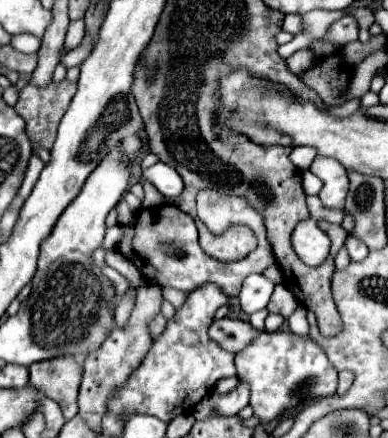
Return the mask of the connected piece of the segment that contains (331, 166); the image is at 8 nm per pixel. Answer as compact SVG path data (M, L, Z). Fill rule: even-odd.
M317 157L311 163L309 171L323 181L323 189L319 193L319 199L323 201L323 205L331 209L343 209L345 195L349 191L349 177L343 165L335 159Z

